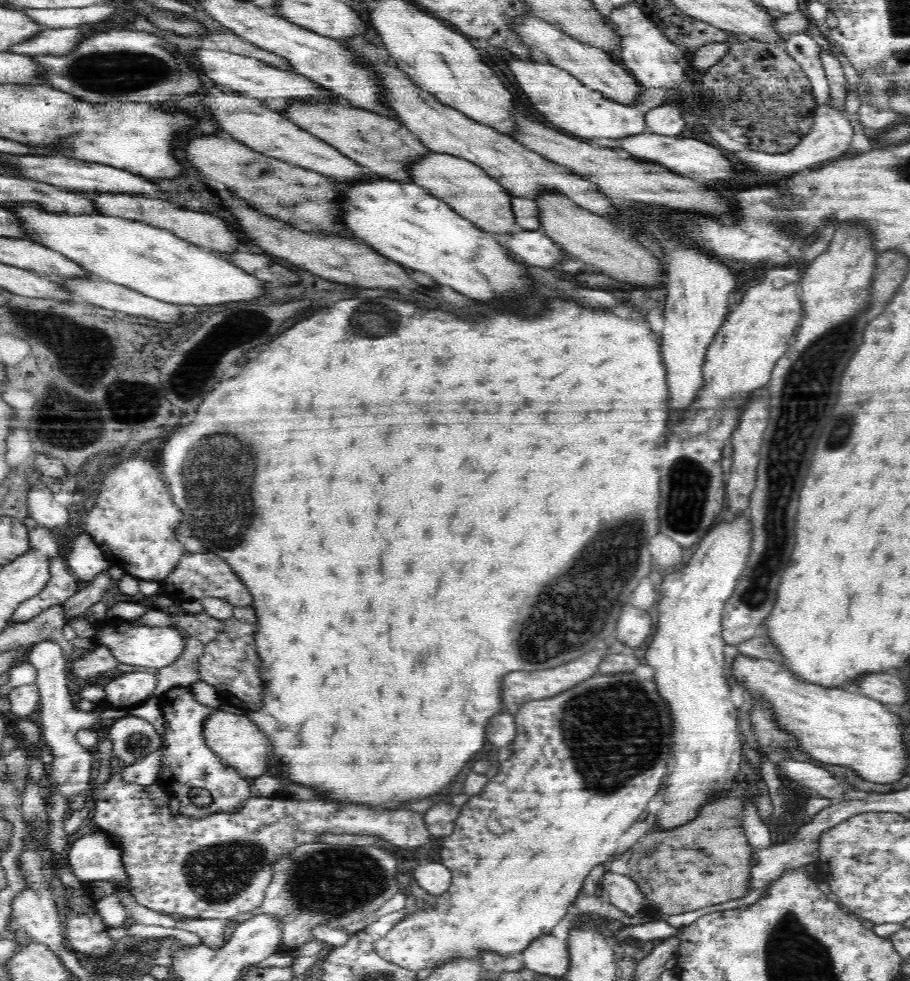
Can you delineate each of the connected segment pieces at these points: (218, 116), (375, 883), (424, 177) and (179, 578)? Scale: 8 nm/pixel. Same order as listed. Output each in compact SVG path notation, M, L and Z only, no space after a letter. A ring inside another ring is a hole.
M212 88L212 90L208 90L208 94L204 96L202 102L227 137L245 144L256 152L262 152L266 156L284 160L284 162L298 164L302 168L308 168L308 170L320 174L334 176L340 182L356 182L364 174L372 174L368 167L342 156L342 153L331 144L316 138L311 133L304 132L297 124L286 120L285 115L280 116L278 112L266 108L266 104L262 100L254 100L248 96L240 96L236 92L224 92L220 88Z
M320 841L302 844L276 860L262 904L252 912L226 920L224 937L230 937L236 926L257 914L274 915L282 923L279 951L289 954L290 950L314 939L311 932L316 925L344 927L358 922L397 892L396 858L384 849L375 845L350 846Z
M428 153L416 159L408 168L414 184L419 184L430 194L443 200L452 207L454 212L468 219L478 228L497 236L511 235L518 229L515 216L511 211L512 196L502 184L488 176L482 168L472 164L469 160L444 153Z
M186 551L179 560L176 568L164 581L160 582L162 594L177 602L189 600L202 600L207 597L222 598L225 602L236 607L252 606L252 596L242 580L232 572L232 568L224 562L223 558L212 552L192 553Z

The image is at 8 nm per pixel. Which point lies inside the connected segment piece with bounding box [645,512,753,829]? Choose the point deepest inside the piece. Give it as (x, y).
(686, 655)

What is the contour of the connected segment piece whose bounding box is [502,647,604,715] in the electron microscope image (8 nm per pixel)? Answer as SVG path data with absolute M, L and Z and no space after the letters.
M599 647L592 650L590 654L580 656L578 660L572 660L572 662L568 662L564 666L555 666L546 670L508 673L508 676L504 676L504 680L502 680L502 704L504 704L504 710L513 715L516 710L528 701L547 699L572 688L575 684L594 676L598 672L598 663L603 656L602 647Z

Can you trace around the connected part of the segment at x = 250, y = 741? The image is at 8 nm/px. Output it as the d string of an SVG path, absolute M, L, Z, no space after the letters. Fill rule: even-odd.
M217 709L216 712L212 712L212 716L208 716L203 729L207 746L220 757L225 765L236 769L242 777L249 780L266 775L271 744L264 731L258 728L246 714L236 715Z

